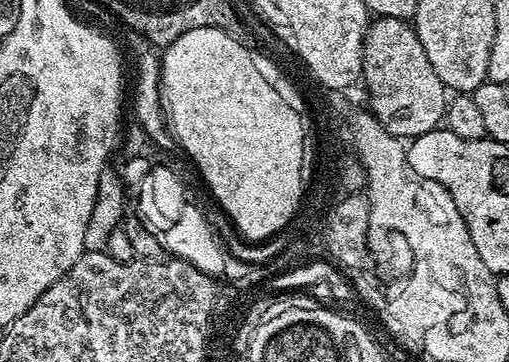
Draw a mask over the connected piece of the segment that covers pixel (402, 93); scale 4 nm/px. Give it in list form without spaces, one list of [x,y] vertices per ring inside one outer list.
[[[377,17],[370,22],[363,41],[361,79],[369,94],[368,110],[402,141],[412,141],[442,126],[447,89],[435,74],[412,22],[395,17]]]

